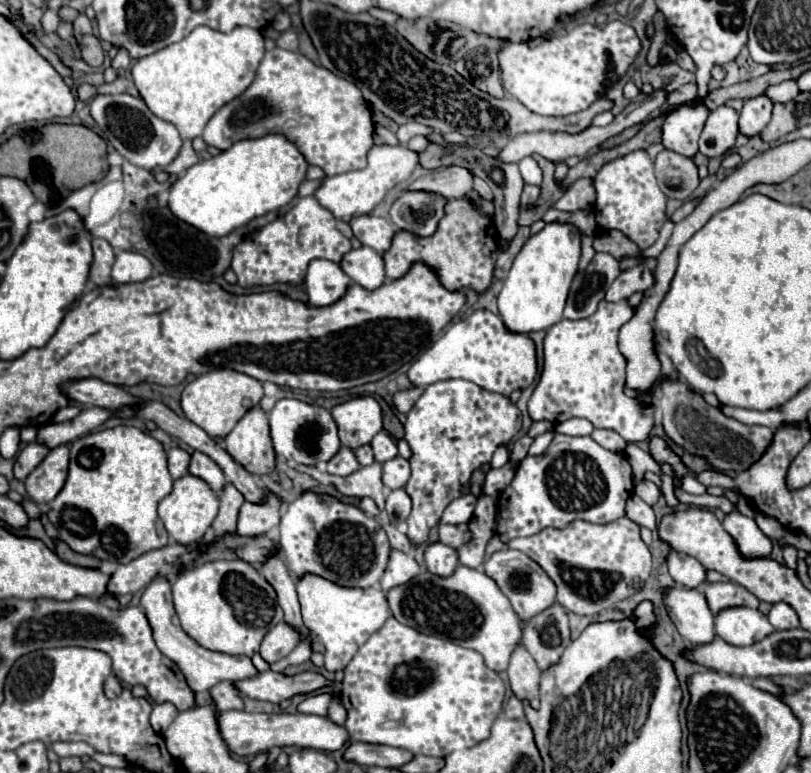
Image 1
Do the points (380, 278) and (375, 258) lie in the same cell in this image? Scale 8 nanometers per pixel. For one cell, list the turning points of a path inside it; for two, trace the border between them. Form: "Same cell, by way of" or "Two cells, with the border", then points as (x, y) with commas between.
Same cell, by way of (377, 268)

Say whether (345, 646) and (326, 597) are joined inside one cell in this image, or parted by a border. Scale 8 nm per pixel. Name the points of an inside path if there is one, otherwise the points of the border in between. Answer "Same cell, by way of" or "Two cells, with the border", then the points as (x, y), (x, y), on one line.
Same cell, by way of (337, 623)

